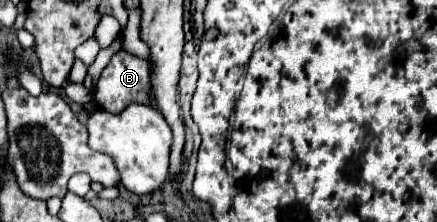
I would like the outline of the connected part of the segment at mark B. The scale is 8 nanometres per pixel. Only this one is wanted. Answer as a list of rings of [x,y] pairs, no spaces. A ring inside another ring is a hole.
[[[118,51],[110,65],[102,71],[96,87],[94,87],[94,101],[100,109],[110,113],[122,113],[128,105],[140,103],[140,105],[152,105],[152,85],[150,85],[150,63],[146,59],[134,57],[126,51]]]

